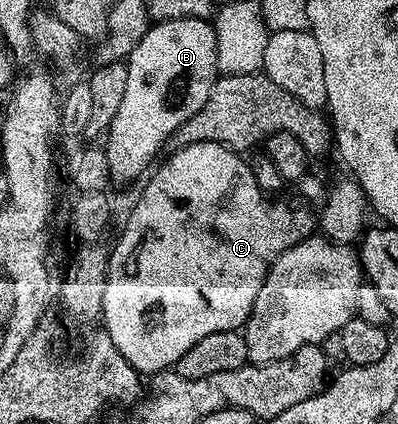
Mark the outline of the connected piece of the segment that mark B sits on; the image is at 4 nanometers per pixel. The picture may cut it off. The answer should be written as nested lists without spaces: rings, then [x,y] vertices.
[[[210,19],[155,22],[132,49],[126,68],[128,89],[124,89],[124,101],[120,101],[120,109],[116,109],[116,117],[112,117],[112,125],[104,135],[107,165],[115,184],[141,180],[147,174],[146,166],[159,158],[162,143],[163,147],[169,144],[172,132],[208,101],[208,93],[212,93],[212,85],[220,74],[213,22]]]

